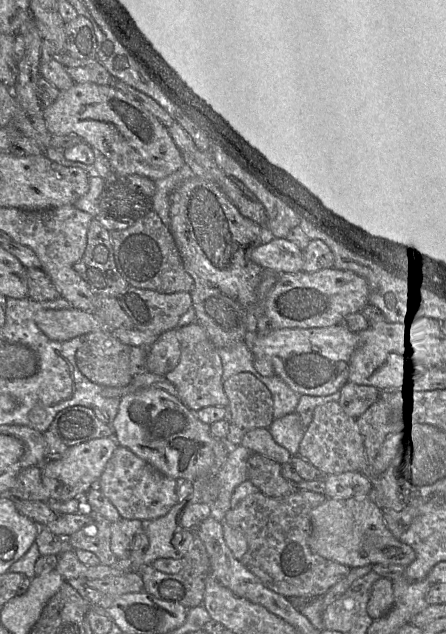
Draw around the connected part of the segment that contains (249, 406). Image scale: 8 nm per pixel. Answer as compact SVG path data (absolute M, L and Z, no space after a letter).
M240 372L223 382L224 391L229 399L229 408L232 414L229 432L225 440L230 443L230 447L236 447L241 444L243 436L250 430L255 428L268 428L274 420L274 404L273 397L267 386L259 380L255 375L249 372Z

